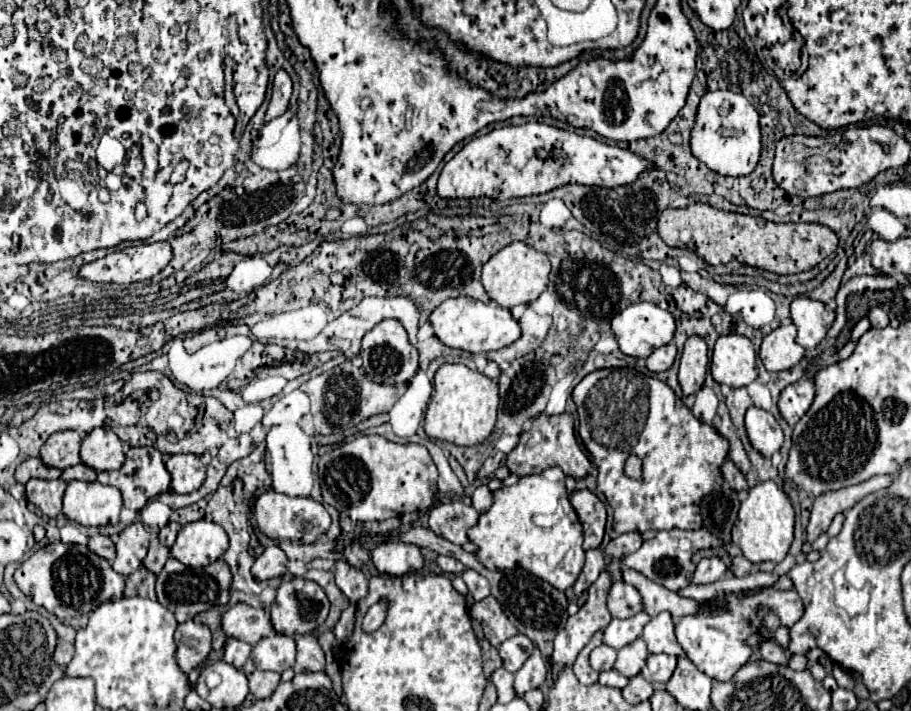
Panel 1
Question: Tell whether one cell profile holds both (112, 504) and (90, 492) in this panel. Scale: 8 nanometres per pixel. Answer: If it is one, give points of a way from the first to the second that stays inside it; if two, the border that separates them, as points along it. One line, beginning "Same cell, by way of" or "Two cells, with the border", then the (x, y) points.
Same cell, by way of (113, 501)

